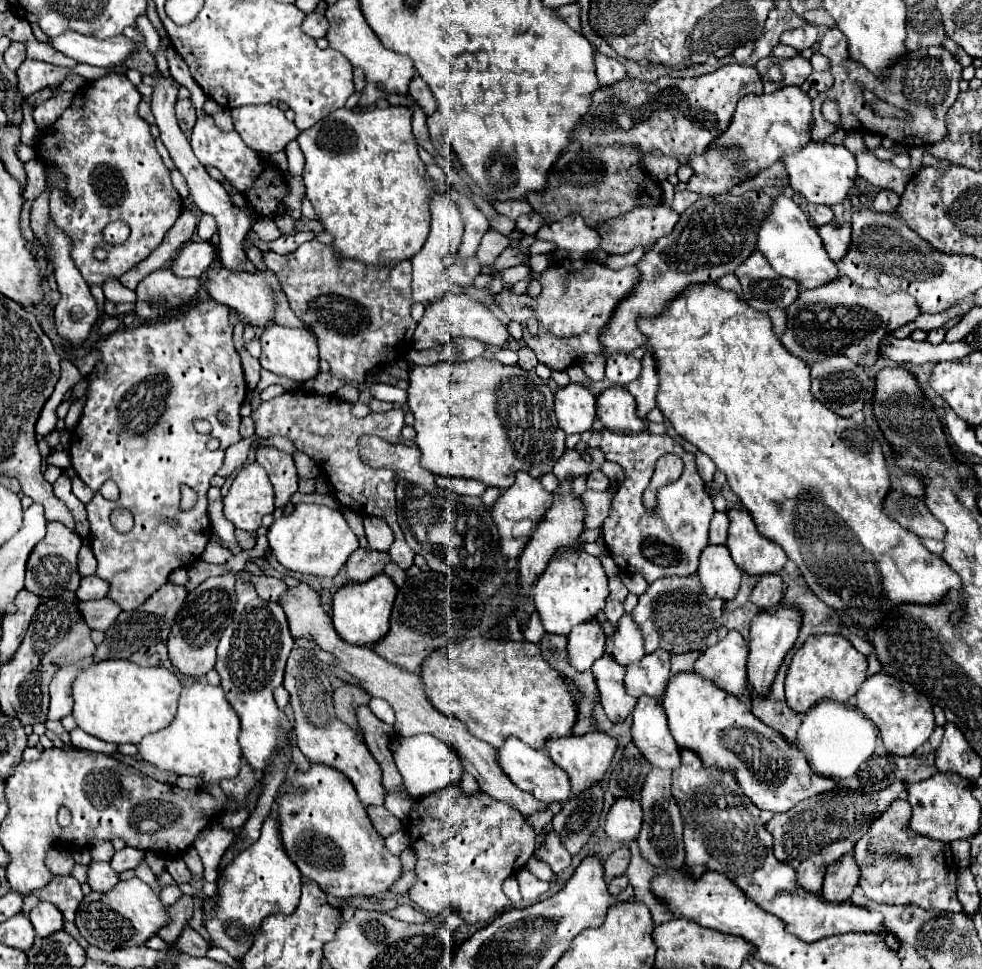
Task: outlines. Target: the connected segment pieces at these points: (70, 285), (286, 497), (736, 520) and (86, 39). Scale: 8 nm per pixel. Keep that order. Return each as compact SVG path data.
M50 221L48 225L48 243L50 243L50 257L48 257L48 263L54 263L54 277L58 281L58 291L60 291L60 301L58 305L54 307L54 323L56 323L56 331L58 335L64 339L64 341L70 341L72 347L80 347L92 327L98 323L100 319L100 309L98 309L98 303L96 299L92 297L90 293L90 287L86 285L86 281L82 279L80 271L74 267L72 259L70 259L70 239L64 235L62 229L58 229L54 225L54 221Z
M262 447L256 453L256 461L266 469L274 487L276 507L282 509L290 501L292 493L298 491L298 475L292 455L286 455L276 447Z
M734 507L728 511L728 519L730 519L730 535L728 535L726 547L730 549L738 567L750 575L754 575L754 573L780 573L782 567L786 565L788 557L782 549L776 547L778 543L770 543L770 539L766 539L758 533L752 515L744 507Z
M64 31L62 35L48 39L48 45L78 63L88 63L94 67L114 67L120 65L136 47L132 39L116 35L110 39L94 39L78 31Z

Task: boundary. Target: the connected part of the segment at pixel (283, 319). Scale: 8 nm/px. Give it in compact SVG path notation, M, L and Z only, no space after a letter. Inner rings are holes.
M278 291L274 295L274 301L276 301L276 315L274 315L274 321L278 325L288 325L288 327L302 327L304 323L300 323L300 319L296 319L296 315L292 313L292 309L288 307L288 301L286 301L286 295L282 291Z

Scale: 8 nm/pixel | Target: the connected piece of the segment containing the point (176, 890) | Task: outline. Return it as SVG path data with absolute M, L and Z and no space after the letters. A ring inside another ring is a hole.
M166 885L166 887L162 887L160 899L162 899L162 903L164 903L166 907L174 905L180 897L182 897L182 891L180 891L180 887L178 887L178 885Z

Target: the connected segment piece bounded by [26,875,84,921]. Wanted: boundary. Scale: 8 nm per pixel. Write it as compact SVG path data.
M54 875L46 887L34 889L26 895L36 895L40 901L48 901L48 903L56 905L62 911L66 921L74 921L78 903L84 897L80 883L72 875Z

